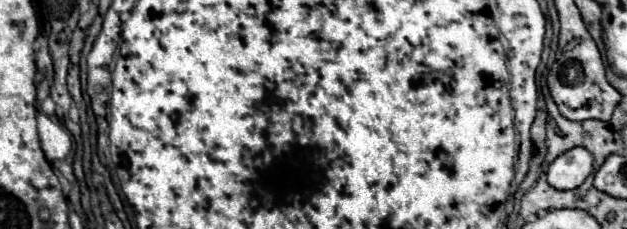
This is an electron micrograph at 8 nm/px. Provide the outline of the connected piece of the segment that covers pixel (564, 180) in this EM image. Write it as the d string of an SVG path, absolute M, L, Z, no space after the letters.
M571 148L555 158L547 170L547 180L553 188L573 190L593 172L593 154L585 148Z

